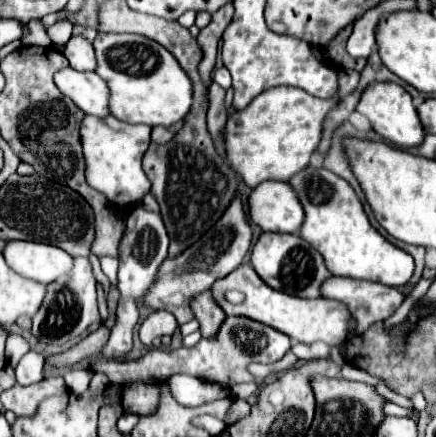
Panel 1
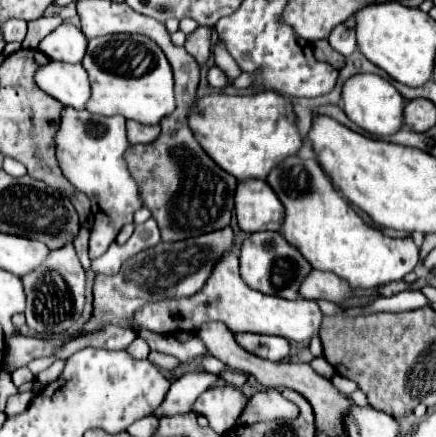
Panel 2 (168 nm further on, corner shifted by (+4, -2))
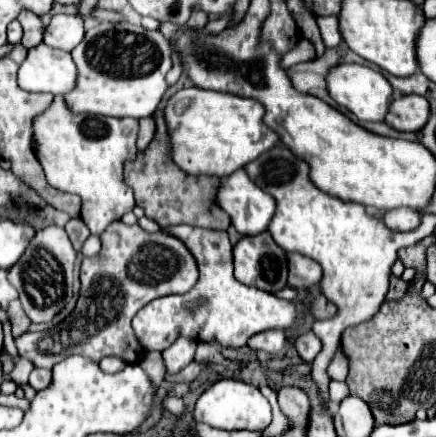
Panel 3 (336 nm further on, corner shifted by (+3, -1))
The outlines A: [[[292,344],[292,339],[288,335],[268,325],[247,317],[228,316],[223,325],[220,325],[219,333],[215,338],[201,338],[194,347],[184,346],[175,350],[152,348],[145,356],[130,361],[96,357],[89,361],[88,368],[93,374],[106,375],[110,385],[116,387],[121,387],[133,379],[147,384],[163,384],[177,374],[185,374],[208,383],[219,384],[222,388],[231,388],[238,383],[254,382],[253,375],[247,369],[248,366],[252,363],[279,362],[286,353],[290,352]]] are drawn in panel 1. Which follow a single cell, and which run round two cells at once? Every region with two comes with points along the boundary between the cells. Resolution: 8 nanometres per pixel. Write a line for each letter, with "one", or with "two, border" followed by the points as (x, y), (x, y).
A: one

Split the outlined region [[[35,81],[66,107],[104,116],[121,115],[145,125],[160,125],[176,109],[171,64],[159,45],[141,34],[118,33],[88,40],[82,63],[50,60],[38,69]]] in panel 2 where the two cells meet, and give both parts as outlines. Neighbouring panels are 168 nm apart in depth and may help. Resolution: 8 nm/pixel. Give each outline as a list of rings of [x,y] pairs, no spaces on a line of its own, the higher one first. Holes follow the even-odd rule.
[[[118,33],[88,40],[82,65],[89,74],[91,97],[86,110],[104,116],[121,115],[145,125],[160,125],[176,109],[174,76],[163,50],[149,37]]]
[[[50,60],[38,69],[35,75],[38,86],[66,107],[78,111],[86,110],[91,97],[89,74],[82,63],[64,63]]]

